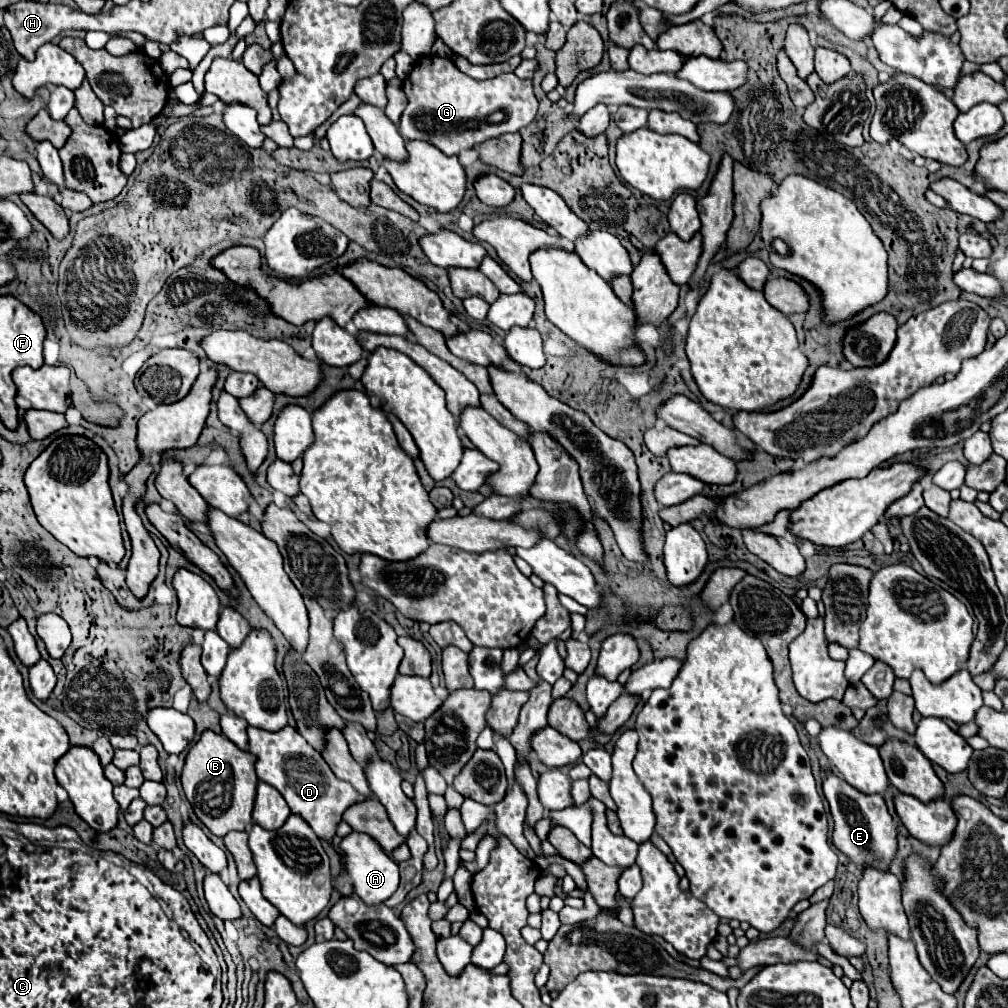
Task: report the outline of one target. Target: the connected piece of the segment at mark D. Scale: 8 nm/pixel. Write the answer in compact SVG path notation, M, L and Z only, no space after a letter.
M249 726L247 734L249 752L257 756L255 770L259 780L275 786L287 800L291 812L303 816L309 822L309 826L313 826L313 832L319 838L327 838L331 842L331 838L335 836L335 826L337 822L341 822L341 814L351 804L365 800L365 796L359 794L349 782L337 780L323 756L317 750L313 750L295 728L285 726L277 732L269 732L263 728Z

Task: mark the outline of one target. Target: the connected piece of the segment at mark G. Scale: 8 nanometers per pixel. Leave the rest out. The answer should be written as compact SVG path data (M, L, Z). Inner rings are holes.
M425 56L417 60L411 74L403 80L403 90L409 104L399 122L401 136L407 140L425 140L447 156L473 148L479 142L499 138L505 132L517 132L519 128L529 126L537 114L537 98L531 80L521 80L515 74L473 80L449 58L441 56ZM497 110L503 110L507 118L499 124L489 124L487 116Z

